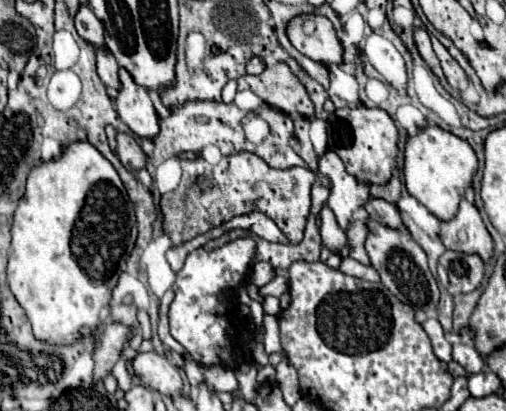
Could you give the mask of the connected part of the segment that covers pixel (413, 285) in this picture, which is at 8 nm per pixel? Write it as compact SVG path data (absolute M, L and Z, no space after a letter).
M368 220L368 236L366 236L366 252L374 270L380 274L382 284L404 304L412 306L414 310L434 310L440 298L438 286L434 276L428 270L426 252L422 246L410 236L406 228L390 228L376 220Z

